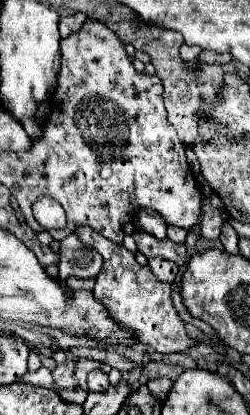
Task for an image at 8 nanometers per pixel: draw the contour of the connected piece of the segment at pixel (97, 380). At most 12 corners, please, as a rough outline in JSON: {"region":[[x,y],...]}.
{"region":[[92,370],[88,374],[90,392],[108,390],[108,374],[102,370]]}

